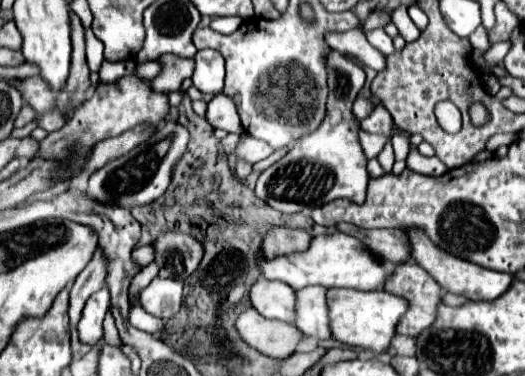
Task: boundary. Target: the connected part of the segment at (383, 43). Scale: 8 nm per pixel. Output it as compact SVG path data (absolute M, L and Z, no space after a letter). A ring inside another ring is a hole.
M383 28L369 30L369 32L365 32L365 36L367 36L367 40L369 40L375 48L379 48L385 56L389 56L389 54L395 52L395 48L393 48L393 40L387 36L387 32L385 32Z

